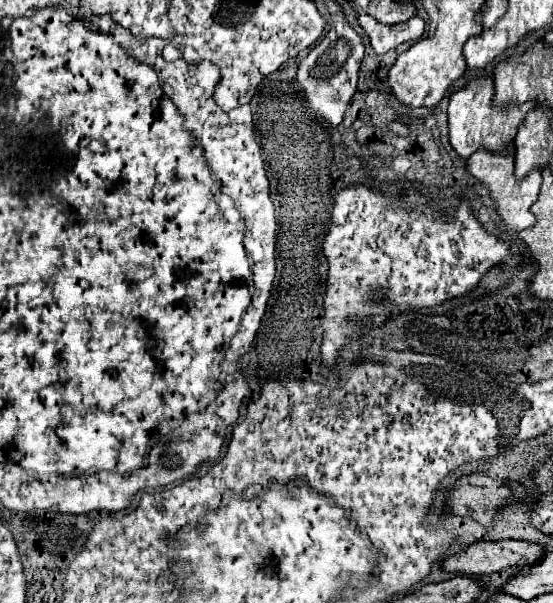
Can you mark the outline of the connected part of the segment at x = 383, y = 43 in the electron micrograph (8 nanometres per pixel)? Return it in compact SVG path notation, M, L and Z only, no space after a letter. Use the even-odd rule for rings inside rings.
M360 16L358 20L364 32L370 36L370 44L376 54L386 54L388 50L396 48L402 42L410 42L410 40L416 42L424 34L424 20L420 16L414 16L408 22L392 24L392 26L376 22L376 18L372 16Z

